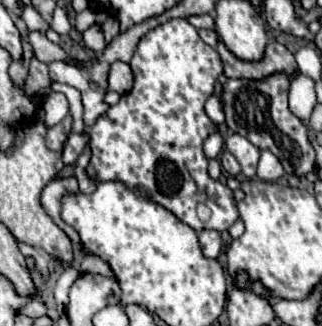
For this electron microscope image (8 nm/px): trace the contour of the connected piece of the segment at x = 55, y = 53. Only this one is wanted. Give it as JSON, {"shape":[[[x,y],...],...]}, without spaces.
{"shape":[[[29,31],[29,43],[35,47],[35,57],[41,61],[41,63],[51,63],[51,61],[67,61],[67,63],[73,63],[67,59],[65,51],[51,43],[45,33],[41,31]]]}

